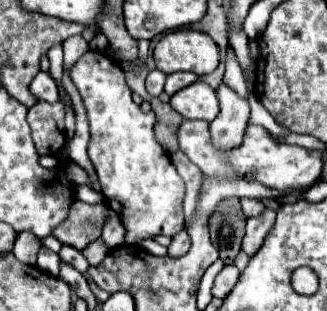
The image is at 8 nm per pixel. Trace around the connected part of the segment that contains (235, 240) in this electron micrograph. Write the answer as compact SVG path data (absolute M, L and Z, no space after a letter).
M225 199L209 219L211 243L223 253L223 263L229 265L241 251L247 217L241 211L239 199Z

